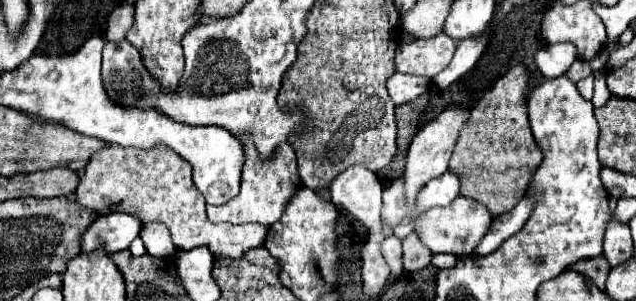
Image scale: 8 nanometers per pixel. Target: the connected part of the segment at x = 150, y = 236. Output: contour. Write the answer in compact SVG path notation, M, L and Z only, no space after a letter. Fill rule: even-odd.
M152 222L152 224L144 226L140 232L140 238L144 240L148 254L154 258L164 258L164 256L170 256L176 252L172 238L168 236L168 230L160 222Z

